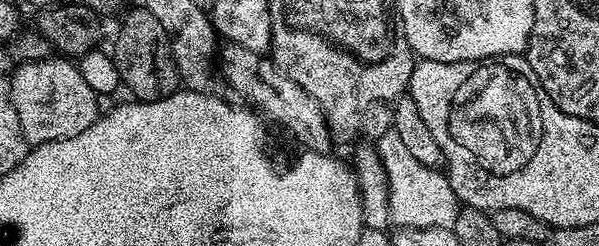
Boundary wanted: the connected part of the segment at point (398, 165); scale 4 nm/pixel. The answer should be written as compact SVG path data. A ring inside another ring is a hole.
M393 129L386 131L377 140L376 148L389 181L391 222L399 228L453 228L462 207L447 174L437 168L420 165Z

